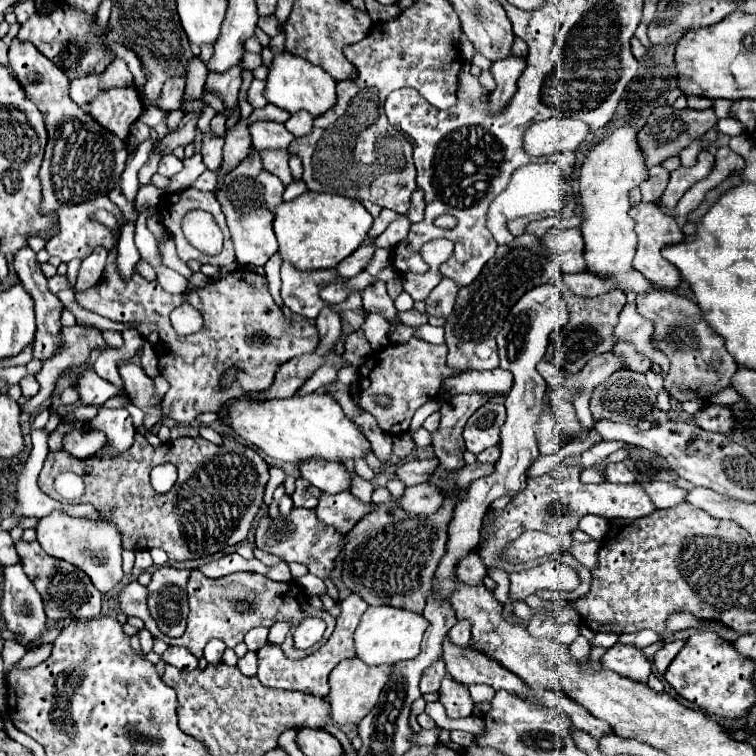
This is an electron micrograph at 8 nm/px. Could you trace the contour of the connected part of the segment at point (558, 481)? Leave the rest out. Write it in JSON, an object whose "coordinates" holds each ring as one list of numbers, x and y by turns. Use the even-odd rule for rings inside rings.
{"coordinates":[[560,463,550,473,528,479,526,489,512,497,512,501,496,513,496,523,492,531,486,537,486,545,480,549,480,557,486,567,504,567,498,563,498,553,506,549,508,543,518,539,524,531,546,531,550,535,556,535,556,531,574,531,578,527,578,519,586,513,602,515,606,519,612,517,624,517,624,519,640,519,656,511,656,505,648,497,642,483,600,483,600,485,582,485,580,483,580,467,566,467],[560,515,560,517,556,517]]}

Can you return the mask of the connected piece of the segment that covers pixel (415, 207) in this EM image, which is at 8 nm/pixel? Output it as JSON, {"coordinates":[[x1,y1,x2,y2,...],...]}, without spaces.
{"coordinates":[[416,189,416,193,412,195,412,207,406,215,410,223,418,223,424,219,424,191,422,189]]}

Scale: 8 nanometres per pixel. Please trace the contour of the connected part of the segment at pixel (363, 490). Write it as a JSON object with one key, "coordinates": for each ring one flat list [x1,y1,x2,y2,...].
{"coordinates":[[342,461,342,465,348,469,348,475,352,477,352,493,356,493,356,497,360,497,362,501,368,501,370,497,372,497,372,491,374,491,374,487,372,487,372,483,370,481,366,481,366,479,362,479,356,471,354,471,354,461]]}

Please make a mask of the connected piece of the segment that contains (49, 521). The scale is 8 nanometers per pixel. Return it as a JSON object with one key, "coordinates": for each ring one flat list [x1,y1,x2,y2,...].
{"coordinates":[[52,511,48,517,42,517,36,533,38,533,38,543,42,549,58,559,72,561,76,567,80,567,94,583,94,587,102,593,110,593,120,579,124,577,122,571,122,541,116,529,110,525,106,517,100,517,100,523,82,519,82,517,70,517,60,511]]}

